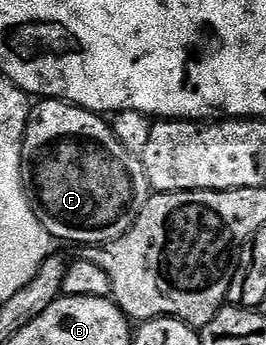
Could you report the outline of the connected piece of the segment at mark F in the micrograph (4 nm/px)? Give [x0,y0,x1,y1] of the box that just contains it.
[23,98,152,244]

